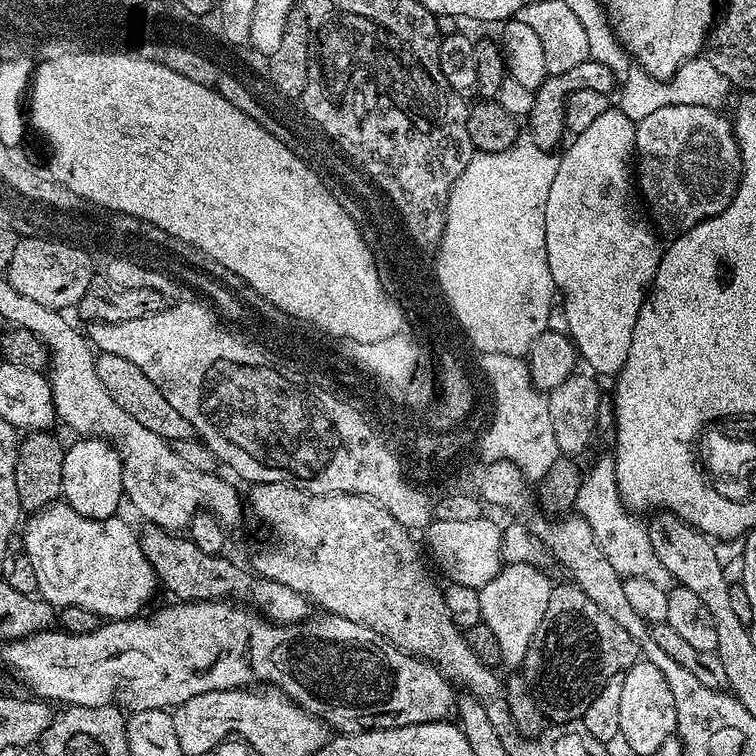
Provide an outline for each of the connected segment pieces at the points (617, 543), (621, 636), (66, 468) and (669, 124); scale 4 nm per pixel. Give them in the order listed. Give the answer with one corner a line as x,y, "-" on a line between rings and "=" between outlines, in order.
613,455
600,457
595,462
594,468
589,473
588,471
585,473
574,508
580,516
586,518
606,560
622,578
644,577
665,590
673,585
670,572
662,566
662,562
652,548
647,527
642,522
640,524
621,501
617,486
616,460
=
571,582
557,583
550,594
546,615
530,642
530,650
526,650
522,675
549,721
579,720
598,690
610,678
627,672
639,656
640,648
630,634
610,614
594,606
582,589
=
76,438
64,450
62,462
63,503
70,505
78,514
95,520
105,520
121,510
120,500
125,499
122,482
120,455
107,440
99,438
=
671,104
654,110
654,114
646,114
637,123
634,172
638,177
638,192
646,208
648,203
647,211
661,233
693,228
698,222
726,210
732,201
740,183
740,148
736,145
733,121
720,115
724,114
706,106

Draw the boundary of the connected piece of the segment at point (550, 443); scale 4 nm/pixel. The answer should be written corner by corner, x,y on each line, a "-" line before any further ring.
480,354
480,366
494,394
494,416
478,440
483,463
506,460
516,464
525,476
541,478
560,457
553,422
550,421
548,397
532,378
531,365
521,356

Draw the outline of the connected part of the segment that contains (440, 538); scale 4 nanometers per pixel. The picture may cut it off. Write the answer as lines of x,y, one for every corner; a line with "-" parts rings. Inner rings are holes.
487,516
463,522
453,519
433,519
424,530
424,535
426,535
425,547
428,546
437,568
451,584
470,586
479,590
501,570
500,542
503,529

